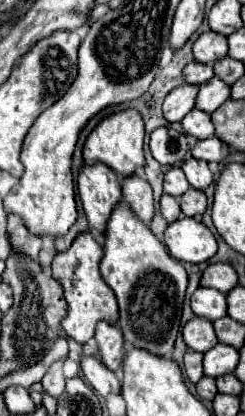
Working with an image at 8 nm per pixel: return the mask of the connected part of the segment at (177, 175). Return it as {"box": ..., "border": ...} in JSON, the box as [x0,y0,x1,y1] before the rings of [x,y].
{"box":[165,167,189,197],"border":[[[169,167],[165,173],[165,193],[181,197],[189,189],[189,183],[185,179],[185,173],[181,167]]]}

